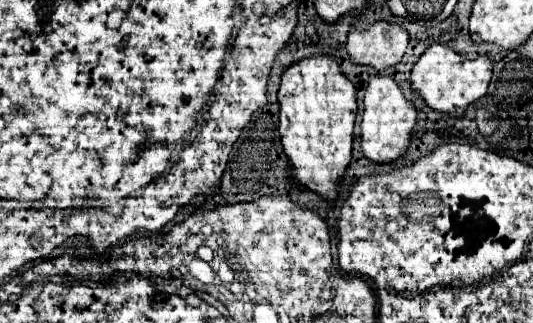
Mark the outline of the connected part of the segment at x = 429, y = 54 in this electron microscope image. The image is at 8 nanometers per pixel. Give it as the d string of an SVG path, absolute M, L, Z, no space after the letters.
M432 42L414 64L410 82L412 88L424 98L424 102L430 108L452 116L462 116L468 104L474 104L482 96L486 96L490 78L492 78L492 62L488 56L478 56L470 60L466 56L460 56L458 52L454 52L450 46L442 42Z

